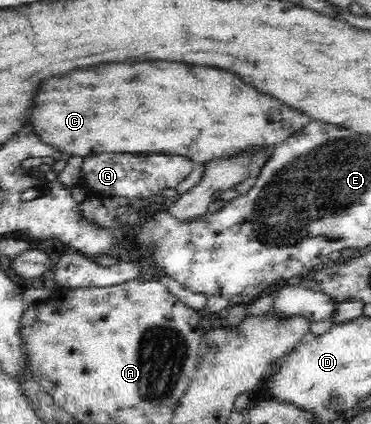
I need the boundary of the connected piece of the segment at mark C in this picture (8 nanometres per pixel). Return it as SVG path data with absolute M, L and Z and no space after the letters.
M145 60L95 64L91 68L73 70L65 76L51 76L39 88L41 90L37 90L29 114L29 124L41 142L66 157L88 157L101 152L181 154L193 163L203 165L244 151L246 147L276 146L311 121L309 116L257 92L229 70L189 66L183 62Z

